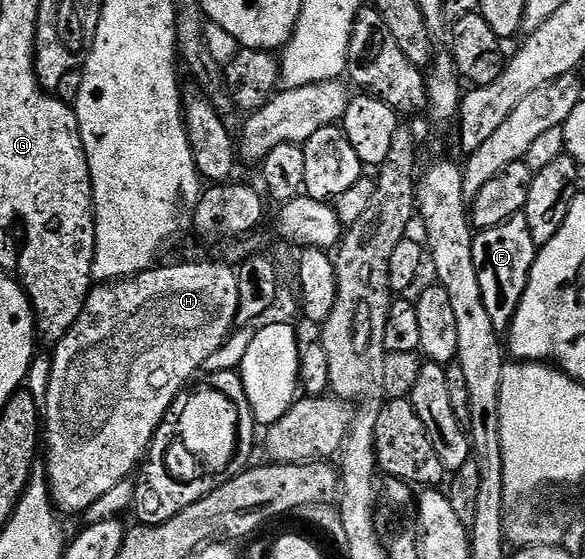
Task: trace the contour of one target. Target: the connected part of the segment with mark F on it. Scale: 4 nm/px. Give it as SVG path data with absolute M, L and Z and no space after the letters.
M525 215L508 218L508 222L500 222L500 226L483 228L474 237L472 258L476 262L476 278L480 278L480 294L484 294L488 318L492 318L492 326L496 326L500 334L509 329L520 298L524 298L535 255L536 245L532 242L532 234L528 234Z

